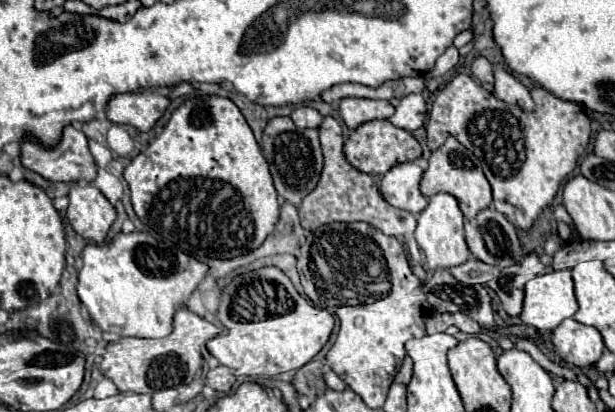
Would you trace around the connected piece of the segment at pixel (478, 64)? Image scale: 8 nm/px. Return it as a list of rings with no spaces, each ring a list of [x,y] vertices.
[[[477,57],[471,65],[471,71],[481,83],[489,83],[489,85],[493,83],[493,67],[485,57]]]

